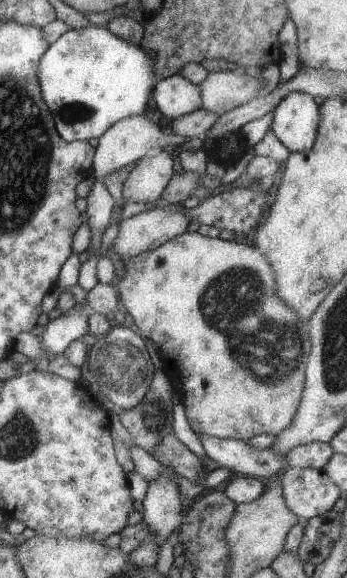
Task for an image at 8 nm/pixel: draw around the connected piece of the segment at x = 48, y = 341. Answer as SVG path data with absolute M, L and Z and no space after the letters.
M88 304L74 306L66 313L52 315L41 335L42 346L48 350L47 359L37 361L37 368L45 368L45 365L58 354L64 354L64 350L70 342L80 339L89 332L88 319L93 313Z

